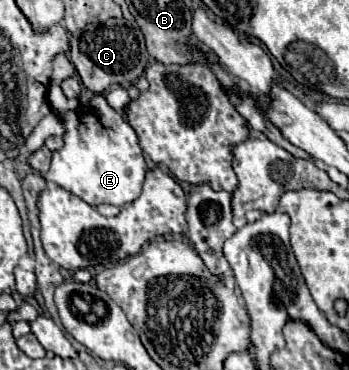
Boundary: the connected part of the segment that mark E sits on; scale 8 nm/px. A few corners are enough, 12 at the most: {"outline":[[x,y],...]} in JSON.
{"outline":[[103,96],[65,112],[47,180],[91,206],[141,194],[135,130]]}

